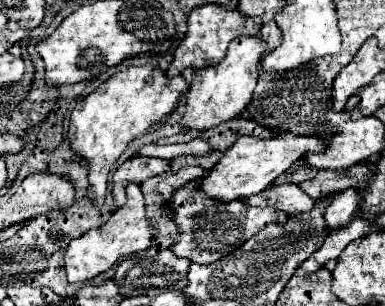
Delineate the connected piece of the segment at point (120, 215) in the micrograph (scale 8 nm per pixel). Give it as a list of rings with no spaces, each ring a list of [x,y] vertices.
[[[137,184],[127,186],[127,202],[125,206],[117,208],[113,216],[97,230],[89,230],[81,238],[75,238],[69,242],[65,250],[65,270],[69,282],[81,282],[91,280],[103,272],[107,272],[115,262],[121,258],[133,256],[137,252],[143,252],[151,246],[151,240],[155,236],[155,228],[151,226],[149,218],[145,216],[145,200]]]

